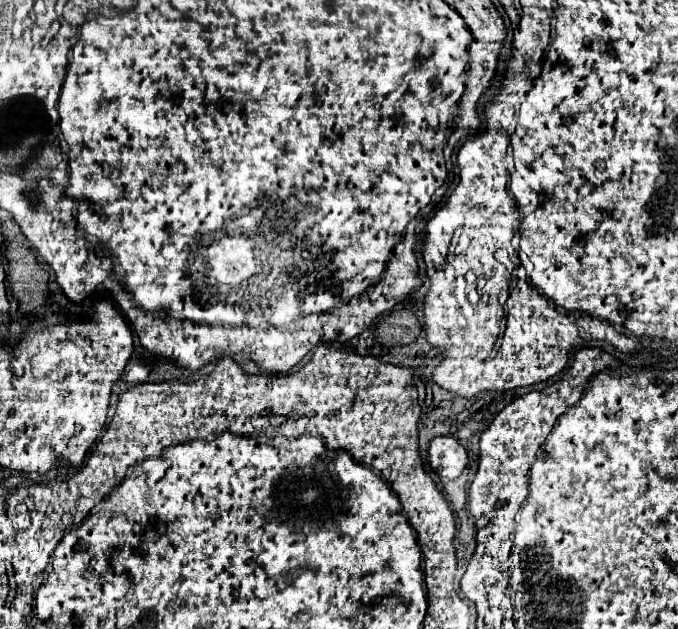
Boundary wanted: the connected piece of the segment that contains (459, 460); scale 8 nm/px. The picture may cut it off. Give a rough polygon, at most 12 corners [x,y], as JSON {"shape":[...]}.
{"shape":[[436,436],[428,464],[440,478],[458,478],[468,464],[464,446]]}

